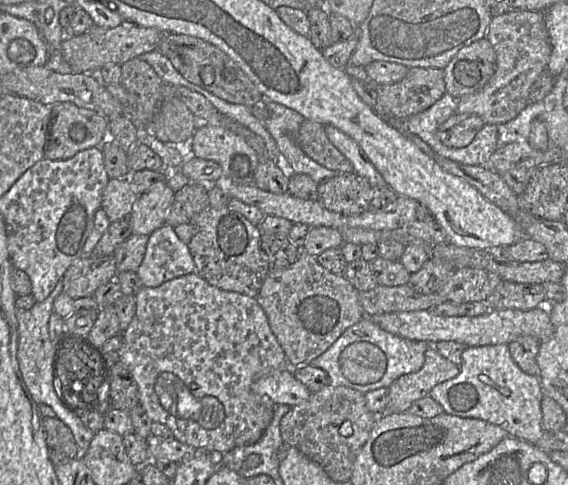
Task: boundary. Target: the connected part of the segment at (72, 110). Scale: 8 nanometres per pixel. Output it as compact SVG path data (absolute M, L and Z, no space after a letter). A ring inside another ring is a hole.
M71 102L57 103L51 108L47 140L44 147L44 157L47 159L69 159L82 150L97 147L104 138L111 135L108 119L93 110L78 107Z

